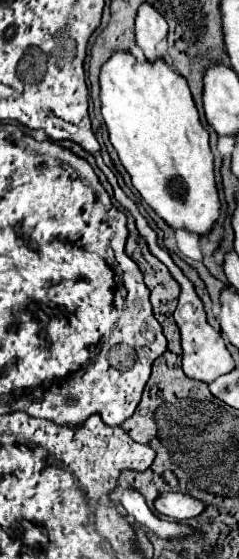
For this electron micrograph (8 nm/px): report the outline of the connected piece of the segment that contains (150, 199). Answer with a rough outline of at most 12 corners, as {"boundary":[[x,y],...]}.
{"boundary":[[117,51],[101,113],[133,187],[197,237],[219,219],[209,133],[165,61]]}

